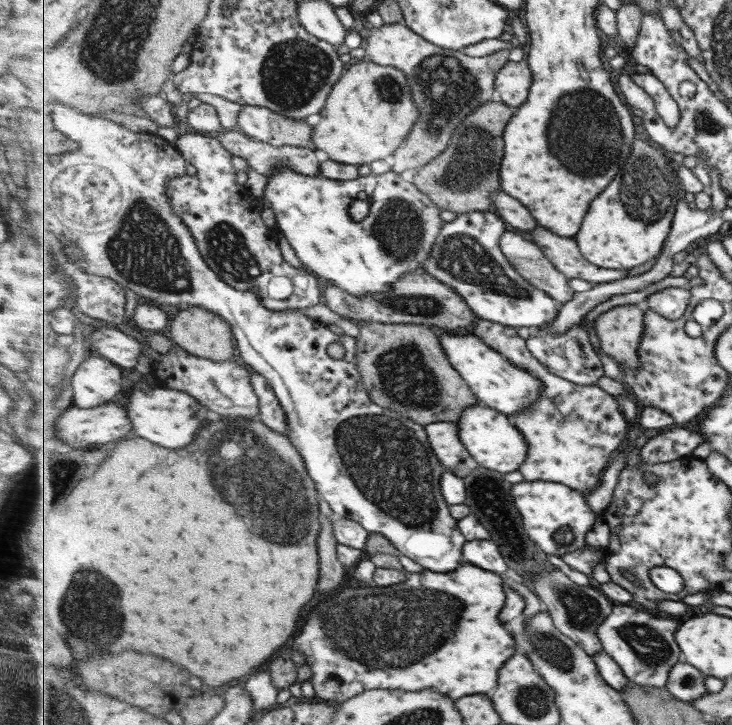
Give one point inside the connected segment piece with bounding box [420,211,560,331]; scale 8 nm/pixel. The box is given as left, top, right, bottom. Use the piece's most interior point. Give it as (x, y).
(467, 256)

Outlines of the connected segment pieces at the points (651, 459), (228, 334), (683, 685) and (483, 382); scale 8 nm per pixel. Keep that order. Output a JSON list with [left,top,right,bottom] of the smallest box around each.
[[641,428,705,467],[170,306,236,362],[665,660,707,703],[440,332,545,416]]

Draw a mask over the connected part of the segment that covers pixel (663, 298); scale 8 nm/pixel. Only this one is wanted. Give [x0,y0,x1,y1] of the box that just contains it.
[647,287,692,320]

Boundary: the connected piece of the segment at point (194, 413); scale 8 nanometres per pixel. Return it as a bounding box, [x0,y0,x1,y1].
[125,379,221,448]

